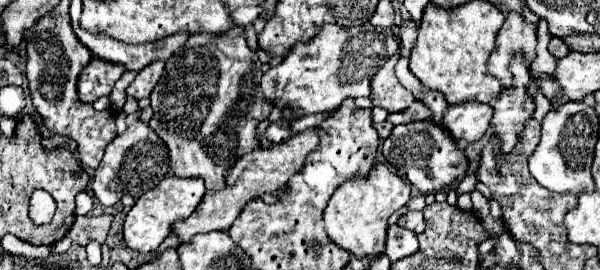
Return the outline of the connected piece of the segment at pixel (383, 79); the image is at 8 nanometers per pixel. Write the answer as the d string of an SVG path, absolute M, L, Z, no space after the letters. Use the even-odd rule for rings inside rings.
M393 55L371 81L373 107L383 107L389 113L403 111L415 101L415 97L411 97L411 93L407 93L407 89L403 89L403 85L399 85L395 77L397 59L399 55Z

